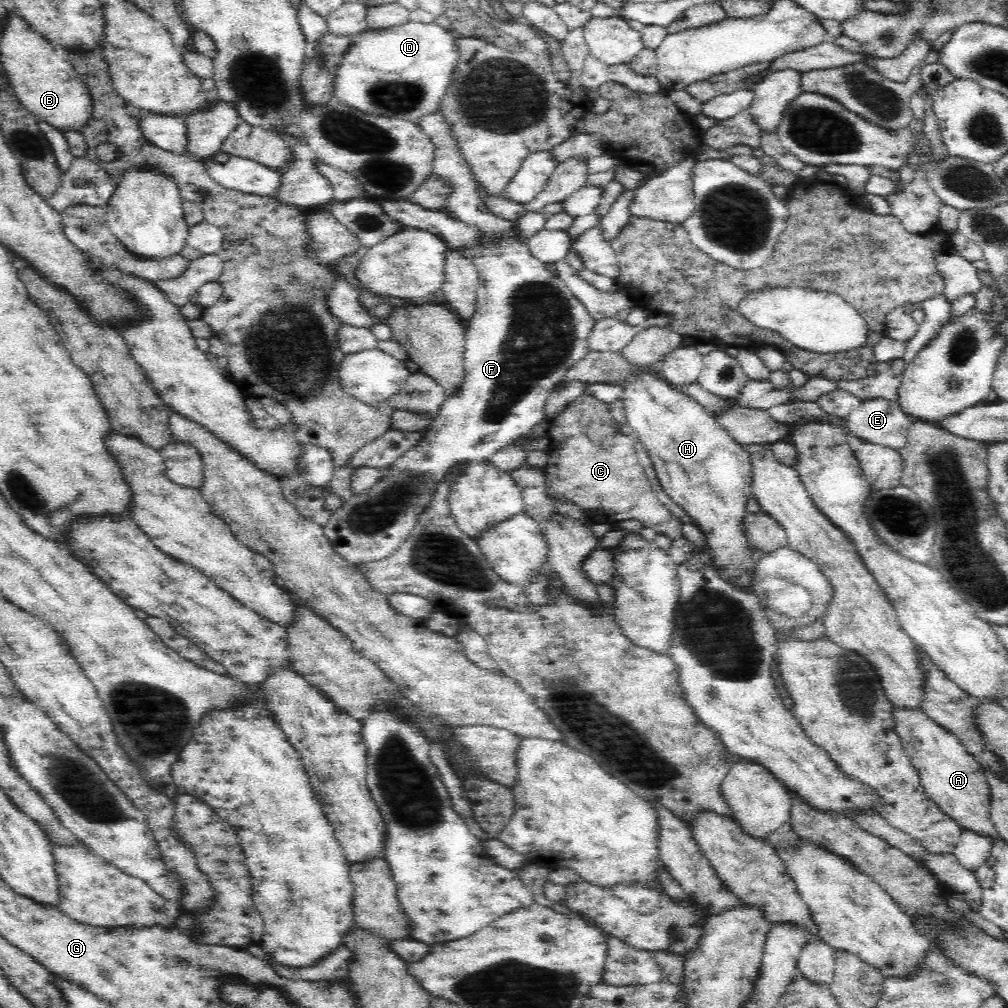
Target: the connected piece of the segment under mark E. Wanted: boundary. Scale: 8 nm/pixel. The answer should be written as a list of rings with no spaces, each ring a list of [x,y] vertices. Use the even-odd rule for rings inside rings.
[[[876,398],[864,400],[843,426],[849,436],[898,451],[907,445],[912,425],[895,400]]]

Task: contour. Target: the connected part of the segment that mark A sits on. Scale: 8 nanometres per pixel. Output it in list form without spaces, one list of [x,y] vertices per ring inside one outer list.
[[[894,710],[896,731],[918,771],[922,788],[929,799],[964,833],[977,834],[993,842],[1003,840],[992,821],[992,787],[984,767],[943,726],[936,724],[925,712]]]

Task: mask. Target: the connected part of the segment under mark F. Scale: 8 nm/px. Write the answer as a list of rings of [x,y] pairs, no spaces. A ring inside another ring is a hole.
[[[441,113],[422,118],[418,124],[437,147],[433,173],[452,179],[457,188],[451,202],[451,210],[447,212],[452,212],[452,217],[488,231],[486,248],[480,254],[471,256],[464,252],[464,255],[475,262],[480,274],[475,309],[466,321],[466,386],[460,392],[460,396],[445,400],[432,428],[423,434],[416,446],[407,450],[406,454],[392,465],[396,469],[412,469],[422,475],[435,474],[442,482],[445,472],[451,466],[462,461],[485,464],[511,440],[525,437],[534,426],[545,419],[545,404],[549,392],[556,383],[566,378],[572,366],[583,361],[592,350],[590,338],[597,320],[590,314],[588,307],[572,293],[566,282],[546,270],[546,266],[529,253],[526,244],[515,240],[515,236],[509,232],[512,222],[494,216],[482,205],[476,193],[474,179],[471,178],[471,168],[458,157],[456,142],[452,141],[452,135],[449,134]]]

